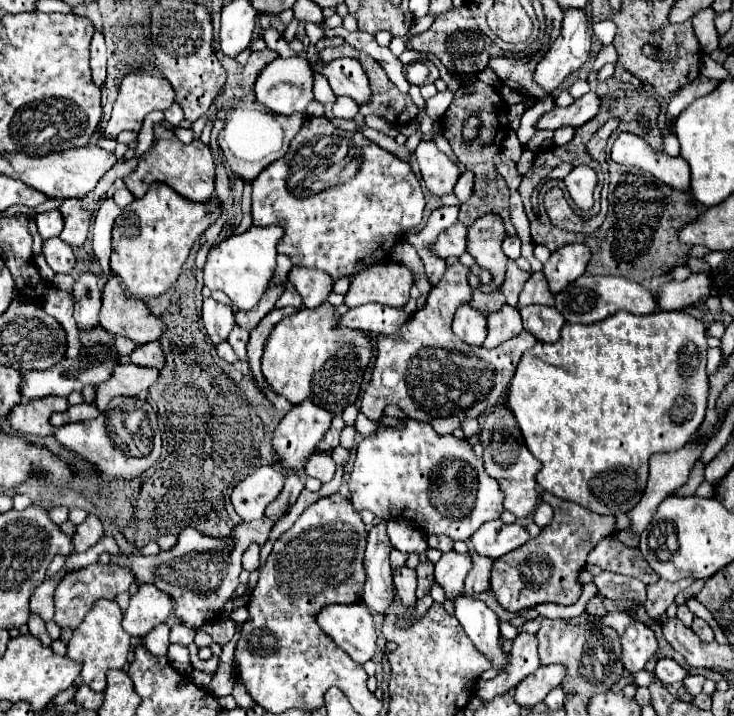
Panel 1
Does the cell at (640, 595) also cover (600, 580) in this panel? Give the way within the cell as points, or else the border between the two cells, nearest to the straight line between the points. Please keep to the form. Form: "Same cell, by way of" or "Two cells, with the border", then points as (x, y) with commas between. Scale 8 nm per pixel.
Same cell, by way of (620, 589)

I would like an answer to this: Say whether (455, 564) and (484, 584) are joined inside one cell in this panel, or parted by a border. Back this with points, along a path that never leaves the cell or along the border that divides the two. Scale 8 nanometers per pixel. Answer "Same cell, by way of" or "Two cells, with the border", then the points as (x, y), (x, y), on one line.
Two cells, with the border (463, 594), (463, 586), (466, 577), (468, 576), (470, 569), (472, 569), (473, 567), (471, 552)

